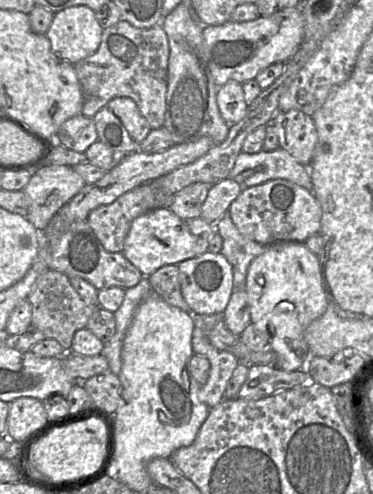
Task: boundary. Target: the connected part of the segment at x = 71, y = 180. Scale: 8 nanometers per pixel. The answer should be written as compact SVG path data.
M45 165L32 173L30 181L23 188L28 198L28 213L26 219L34 225L38 231L43 231L53 216L62 206L68 203L85 186L84 180L67 165Z

